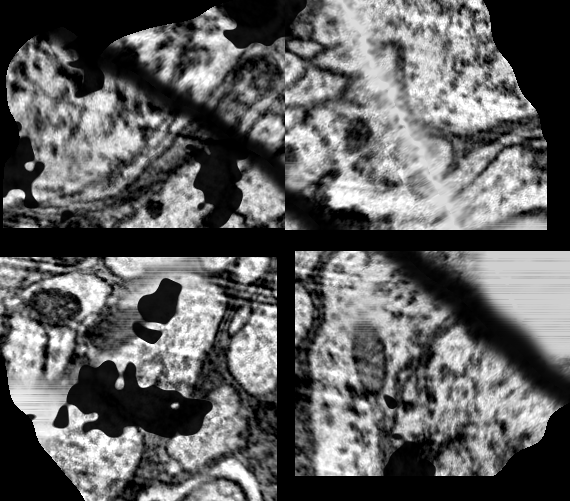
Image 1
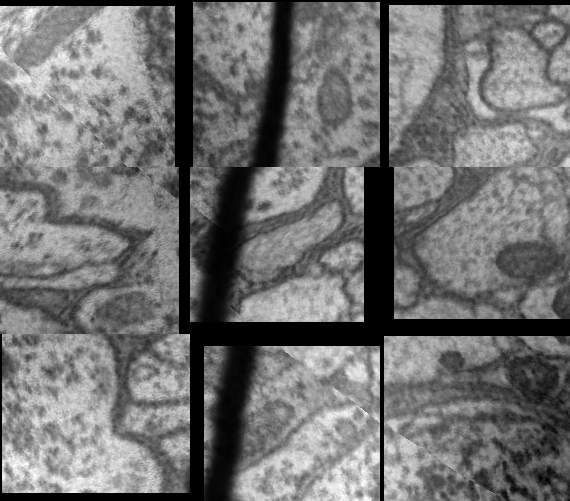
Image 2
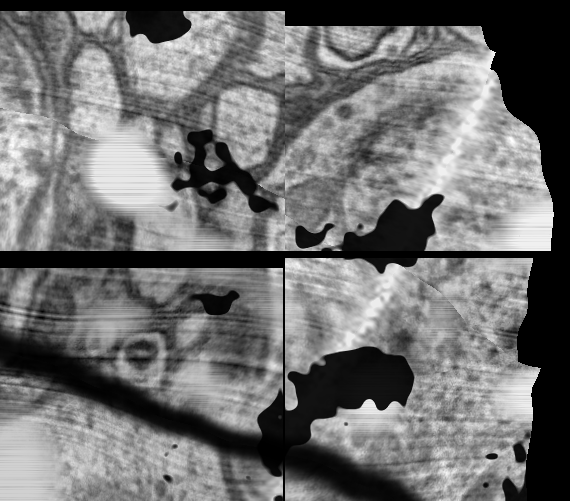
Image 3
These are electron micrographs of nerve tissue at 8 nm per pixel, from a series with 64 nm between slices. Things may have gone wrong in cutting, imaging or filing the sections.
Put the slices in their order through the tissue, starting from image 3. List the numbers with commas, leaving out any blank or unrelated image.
3, 1, 2

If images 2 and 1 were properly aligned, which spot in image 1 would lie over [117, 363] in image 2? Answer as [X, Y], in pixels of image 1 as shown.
[415, 102]

